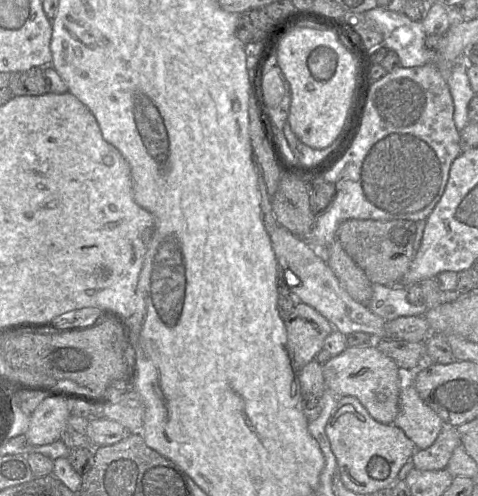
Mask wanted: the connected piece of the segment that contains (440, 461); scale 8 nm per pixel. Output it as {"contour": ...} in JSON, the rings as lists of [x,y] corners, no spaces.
{"contour":[[[443,423],[435,442],[426,449],[417,449],[412,455],[414,468],[441,470],[447,467],[454,449],[461,444],[457,427]]]}

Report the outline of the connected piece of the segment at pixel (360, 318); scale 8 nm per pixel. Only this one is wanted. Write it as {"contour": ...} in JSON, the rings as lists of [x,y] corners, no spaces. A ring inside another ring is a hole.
{"contour":[[[280,225],[272,233],[269,233],[269,236],[279,267],[291,270],[299,278],[299,285],[290,287],[291,295],[297,301],[313,307],[330,322],[334,329],[346,336],[353,332],[364,332],[375,339],[387,338],[386,321],[374,314],[366,305],[351,298],[327,262],[314,252],[312,245]]]}

